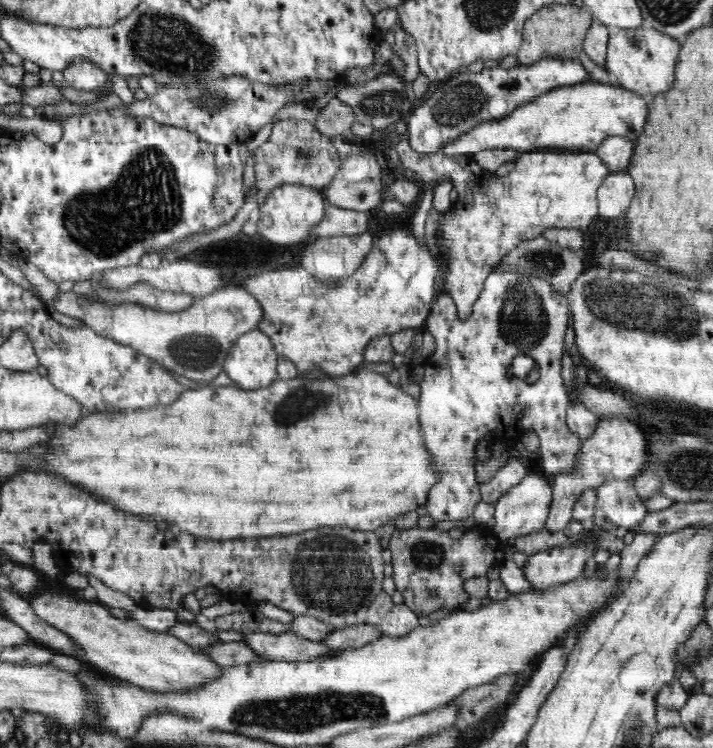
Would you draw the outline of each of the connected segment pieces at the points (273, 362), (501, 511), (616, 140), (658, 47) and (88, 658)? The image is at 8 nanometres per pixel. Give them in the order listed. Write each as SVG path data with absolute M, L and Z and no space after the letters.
M258 328L245 332L229 348L223 370L239 388L256 390L270 386L280 378L277 371L279 354L272 340Z
M529 472L524 479L495 503L492 521L493 534L500 540L513 540L517 536L540 532L547 528L549 509L553 502L553 486L543 474Z
M610 136L600 144L596 153L611 173L618 173L626 171L634 151L635 142L622 136Z
M642 26L634 30L613 28L610 29L605 70L616 76L620 87L648 98L651 94L658 95L674 87L682 48L682 44L675 38L651 27Z
M48 592L39 595L34 594L30 600L33 611L43 622L67 634L77 646L83 650L84 662L98 669L100 672L110 674L120 679L132 683L132 686L140 687L141 690L151 692L151 694L186 694L192 690L202 690L204 686L216 682L224 674L223 665L214 661L202 650L196 650L186 644L179 637L172 636L170 633L152 632L140 626L133 620L114 614L114 611L107 605L99 602L86 601L79 595L63 594L62 592Z

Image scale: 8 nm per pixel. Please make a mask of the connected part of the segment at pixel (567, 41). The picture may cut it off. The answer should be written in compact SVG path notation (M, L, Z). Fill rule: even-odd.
M573 3L544 5L541 10L538 10L524 23L522 45L515 54L518 66L532 65L546 53L560 57L579 58L586 34L590 30L592 17L586 7L578 8Z

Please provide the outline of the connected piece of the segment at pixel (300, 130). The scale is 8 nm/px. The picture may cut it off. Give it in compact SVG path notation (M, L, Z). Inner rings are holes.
M282 119L271 130L268 140L253 155L257 204L262 205L268 194L281 184L297 184L322 191L334 182L341 163L340 156L330 145L330 138L319 132L314 122Z

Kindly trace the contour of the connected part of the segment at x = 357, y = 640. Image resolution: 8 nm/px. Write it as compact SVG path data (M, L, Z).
M363 623L349 628L337 628L320 641L331 650L339 651L350 647L360 648L382 636L382 626Z

